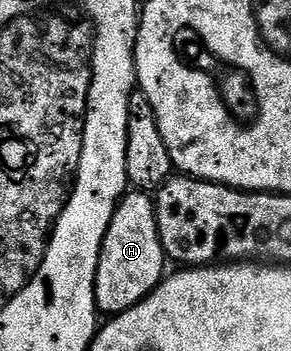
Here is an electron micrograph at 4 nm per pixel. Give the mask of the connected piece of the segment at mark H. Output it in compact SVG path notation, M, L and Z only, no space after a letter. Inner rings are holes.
M130 190L118 202L118 209L114 212L112 222L104 234L104 242L98 259L98 269L96 270L94 293L96 294L99 313L117 314L136 306L148 294L152 294L167 275L166 264L168 265L168 257L160 242L160 230L156 222L154 201L155 197L151 193Z

